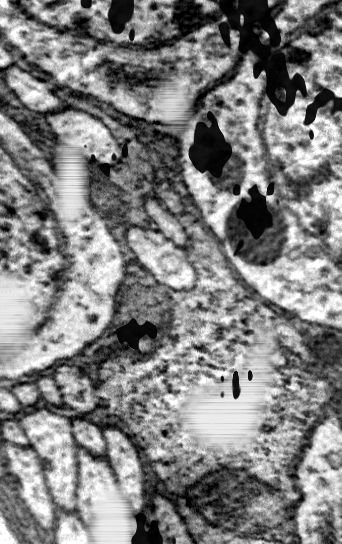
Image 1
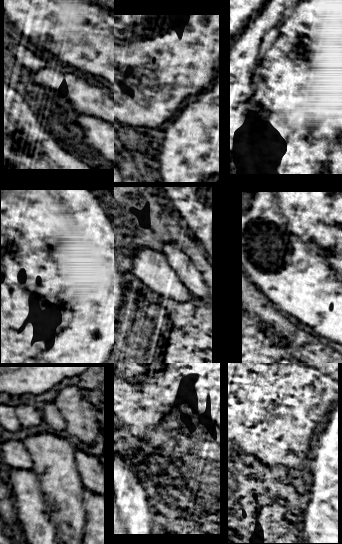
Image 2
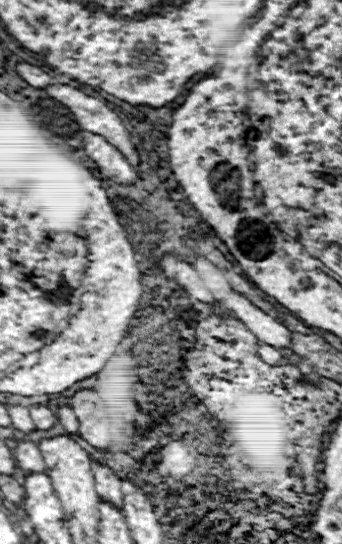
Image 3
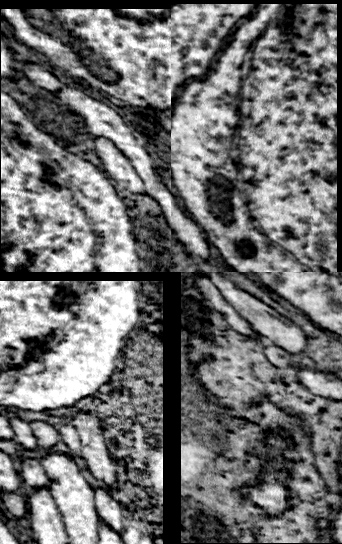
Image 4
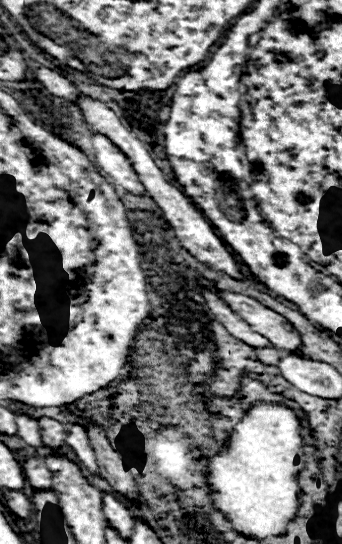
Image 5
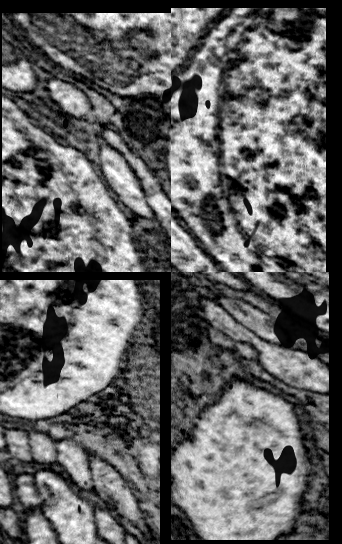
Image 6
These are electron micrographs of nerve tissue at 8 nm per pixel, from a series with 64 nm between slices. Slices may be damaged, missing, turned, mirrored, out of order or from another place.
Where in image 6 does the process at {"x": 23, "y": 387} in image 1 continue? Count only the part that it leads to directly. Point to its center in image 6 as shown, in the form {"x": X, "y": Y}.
{"x": 44, "y": 447}

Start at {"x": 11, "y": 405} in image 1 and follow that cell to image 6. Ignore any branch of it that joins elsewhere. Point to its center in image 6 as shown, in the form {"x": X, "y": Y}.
{"x": 18, "y": 446}

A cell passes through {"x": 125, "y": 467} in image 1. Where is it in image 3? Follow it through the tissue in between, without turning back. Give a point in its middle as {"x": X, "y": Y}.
{"x": 146, "y": 530}

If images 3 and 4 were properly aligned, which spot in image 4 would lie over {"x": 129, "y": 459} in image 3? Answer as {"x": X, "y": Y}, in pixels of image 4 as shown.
{"x": 124, "y": 471}

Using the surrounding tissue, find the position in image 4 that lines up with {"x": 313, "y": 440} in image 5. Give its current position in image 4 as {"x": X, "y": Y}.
{"x": 325, "y": 446}

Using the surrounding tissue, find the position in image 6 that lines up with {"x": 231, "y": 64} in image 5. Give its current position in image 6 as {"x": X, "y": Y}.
{"x": 213, "y": 70}

